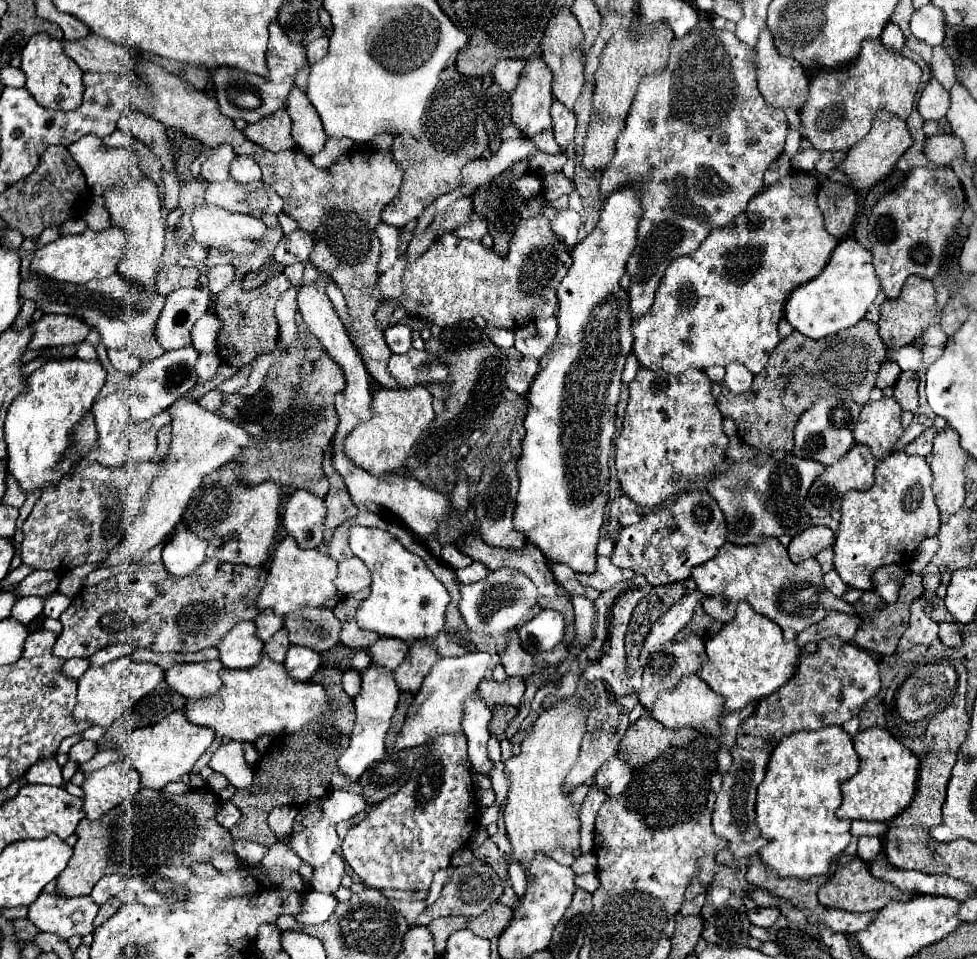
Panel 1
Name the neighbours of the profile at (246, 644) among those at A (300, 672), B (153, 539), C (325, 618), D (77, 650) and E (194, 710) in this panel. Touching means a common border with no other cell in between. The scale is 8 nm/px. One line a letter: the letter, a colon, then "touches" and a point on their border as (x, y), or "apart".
A: apart
B: apart
C: apart
D: touches (232, 628)
E: touches (244, 668)

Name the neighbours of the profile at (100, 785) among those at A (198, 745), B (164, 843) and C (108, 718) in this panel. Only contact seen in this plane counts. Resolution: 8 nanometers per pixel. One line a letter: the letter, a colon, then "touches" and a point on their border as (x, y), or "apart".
A: touches (139, 775)
B: touches (113, 807)
C: apart

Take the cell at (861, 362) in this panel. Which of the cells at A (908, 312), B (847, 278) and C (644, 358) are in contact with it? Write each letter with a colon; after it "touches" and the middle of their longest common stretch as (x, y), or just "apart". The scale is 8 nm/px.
A: touches (881, 337)
B: touches (830, 334)
C: touches (767, 359)

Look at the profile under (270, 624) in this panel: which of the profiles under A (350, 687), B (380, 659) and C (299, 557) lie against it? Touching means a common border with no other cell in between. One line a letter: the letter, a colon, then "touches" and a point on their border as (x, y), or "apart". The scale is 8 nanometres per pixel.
A: apart
B: apart
C: touches (273, 610)

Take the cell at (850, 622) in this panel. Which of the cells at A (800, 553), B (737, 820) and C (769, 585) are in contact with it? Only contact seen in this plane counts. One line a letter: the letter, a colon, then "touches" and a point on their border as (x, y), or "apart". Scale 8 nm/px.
A: apart
B: touches (837, 636)
C: touches (823, 618)

